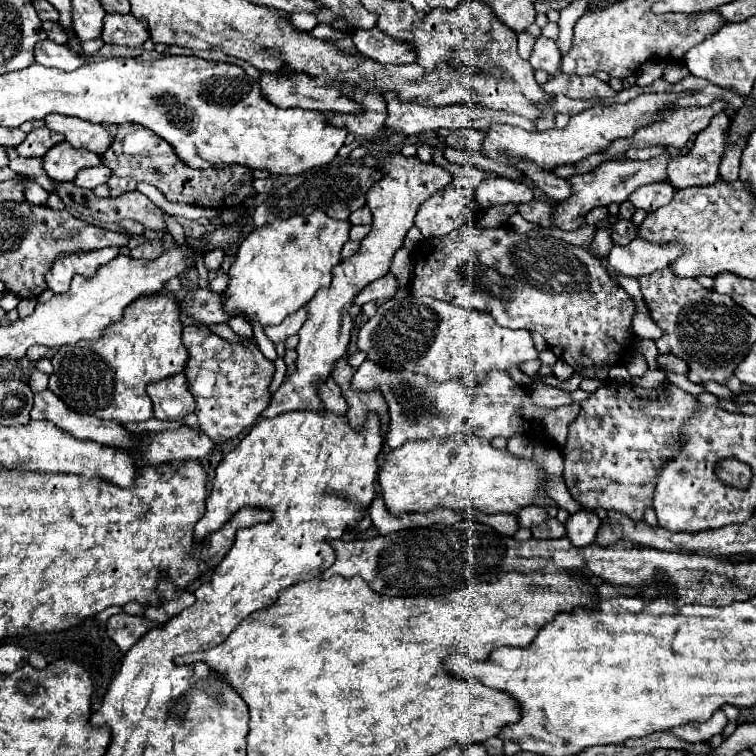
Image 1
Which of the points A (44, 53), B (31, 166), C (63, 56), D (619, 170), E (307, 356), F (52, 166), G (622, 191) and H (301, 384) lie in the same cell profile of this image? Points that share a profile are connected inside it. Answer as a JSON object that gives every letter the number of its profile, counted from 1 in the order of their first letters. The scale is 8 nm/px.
{"A":1,"B":2,"C":1,"D":3,"E":4,"F":5,"G":3,"H":4}

